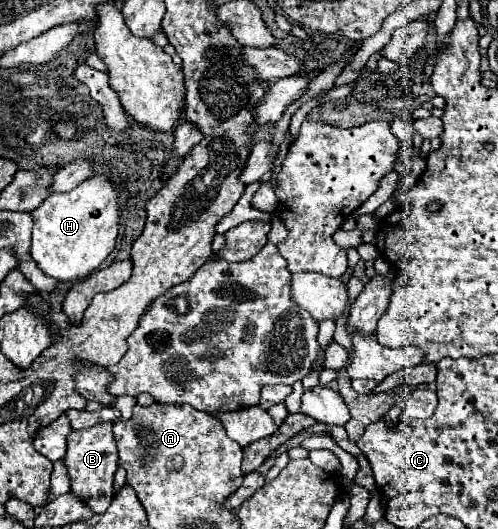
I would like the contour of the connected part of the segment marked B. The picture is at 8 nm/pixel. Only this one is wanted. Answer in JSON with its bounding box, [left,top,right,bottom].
[64,423,118,513]

